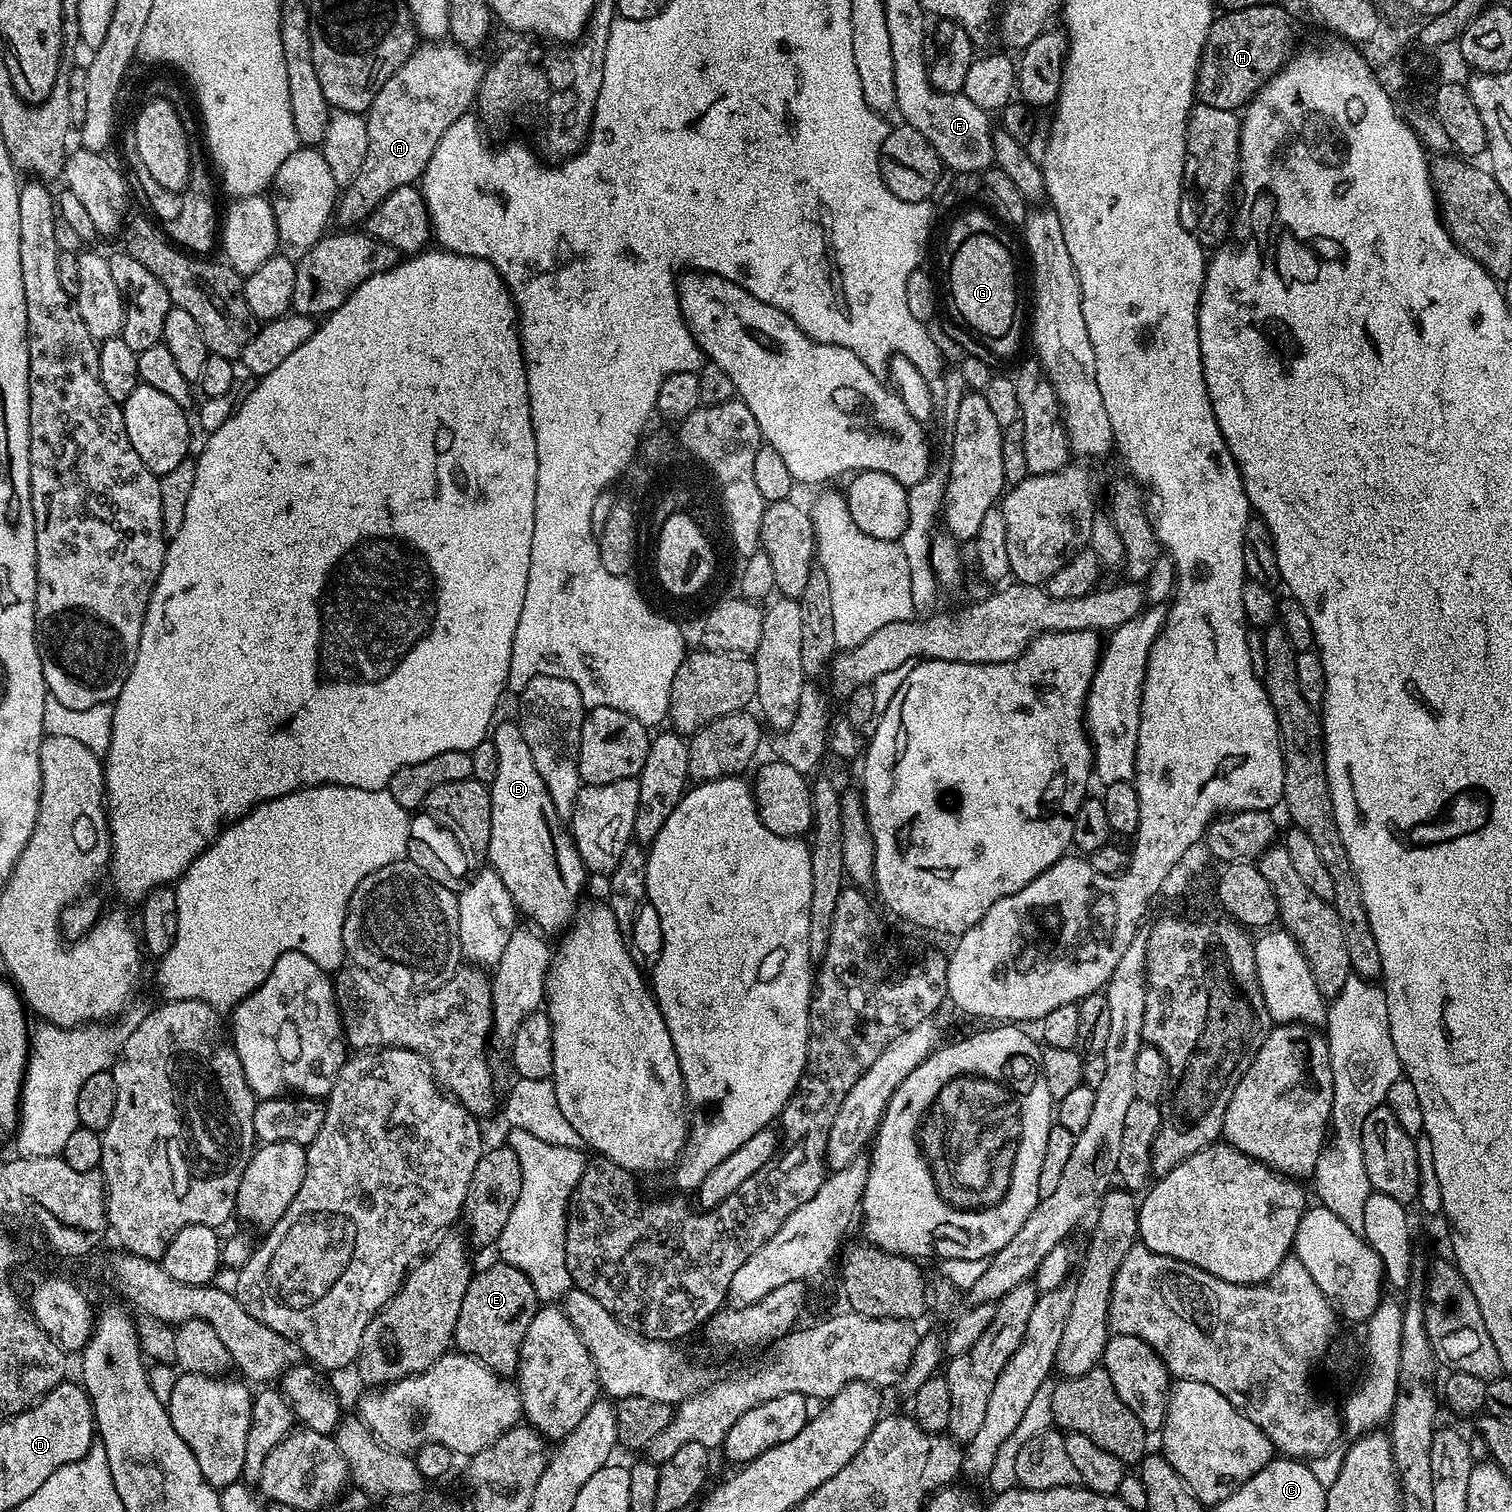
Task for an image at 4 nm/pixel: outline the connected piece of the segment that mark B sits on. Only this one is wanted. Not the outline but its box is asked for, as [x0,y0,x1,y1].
[486,719,586,934]

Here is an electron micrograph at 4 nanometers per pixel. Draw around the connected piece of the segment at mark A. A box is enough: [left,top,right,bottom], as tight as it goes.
[334,42,486,225]

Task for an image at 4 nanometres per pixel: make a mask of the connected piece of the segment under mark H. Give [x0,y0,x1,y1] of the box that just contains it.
[1195,2,1297,112]

